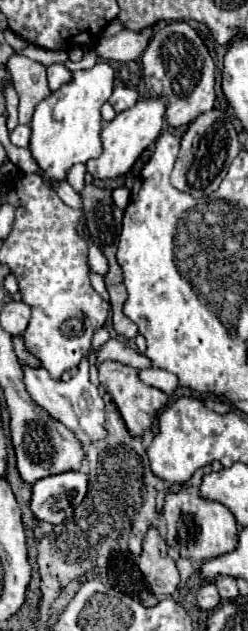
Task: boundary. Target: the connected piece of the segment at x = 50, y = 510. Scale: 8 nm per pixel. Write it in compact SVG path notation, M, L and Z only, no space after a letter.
M76 470L76 472L60 472L46 476L32 486L32 502L30 510L36 518L60 524L64 518L68 518L76 506L84 500L88 490L88 474Z

